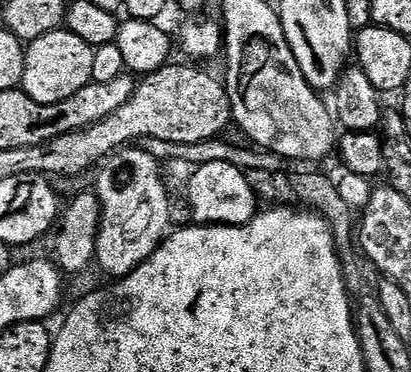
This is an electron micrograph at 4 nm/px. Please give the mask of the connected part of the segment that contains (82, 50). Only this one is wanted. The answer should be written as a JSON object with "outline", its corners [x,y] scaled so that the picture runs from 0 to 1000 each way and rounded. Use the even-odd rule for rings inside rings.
{"outline":[[[161,81],[122,86],[73,110],[63,121],[63,132],[61,199],[51,245],[71,263],[80,263],[80,274],[102,280],[158,274],[158,263],[170,263],[178,253],[187,253],[187,242],[224,223],[231,132],[217,126],[207,113],[197,113],[197,102],[187,102],[187,91]]]}

